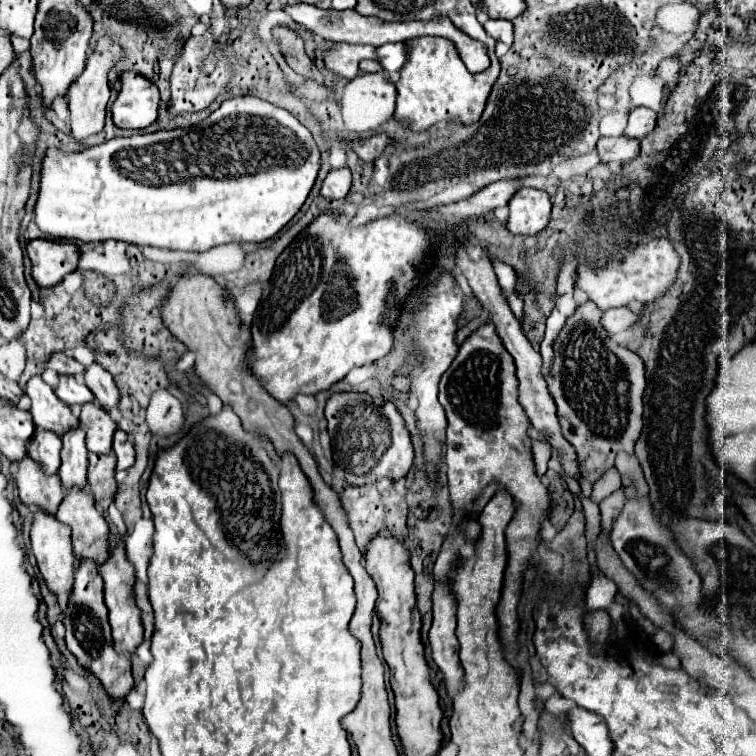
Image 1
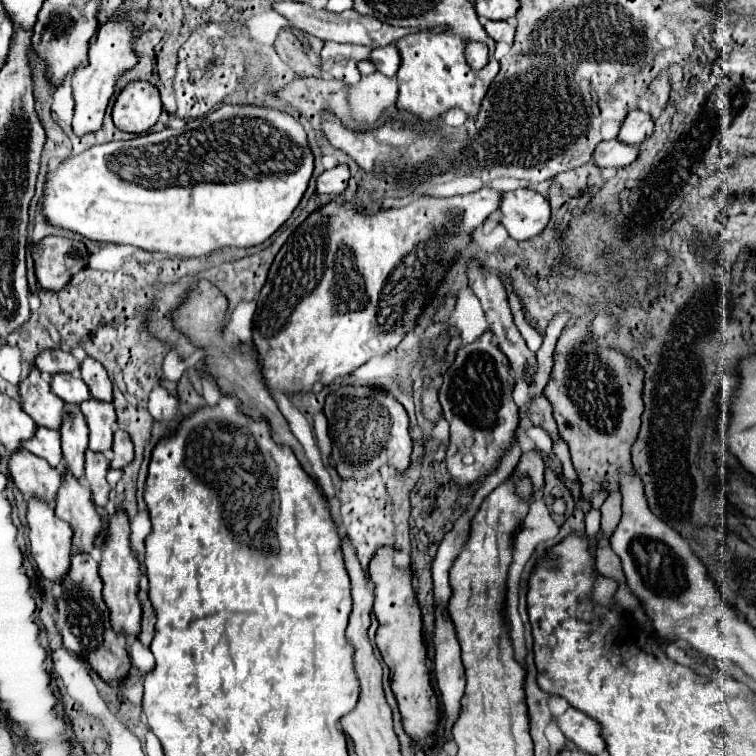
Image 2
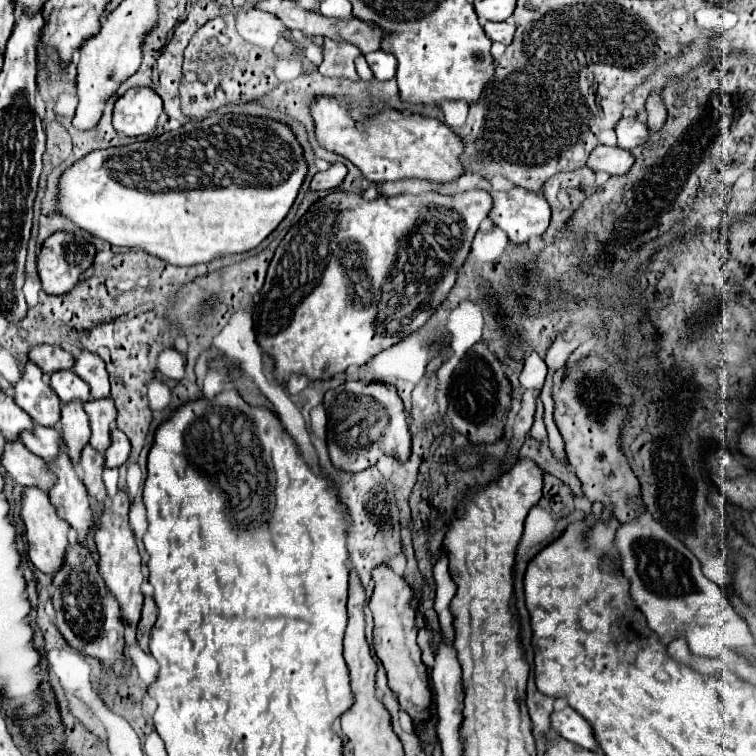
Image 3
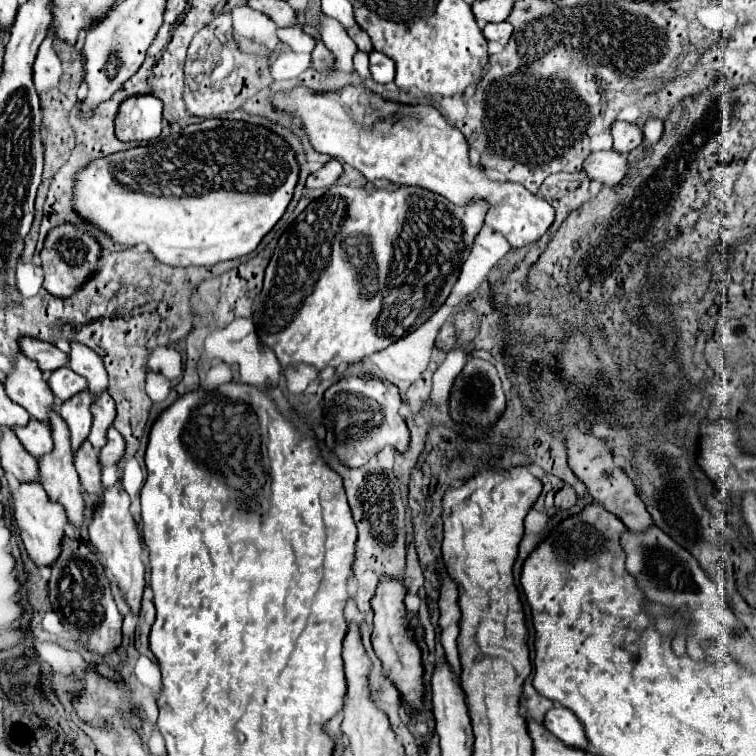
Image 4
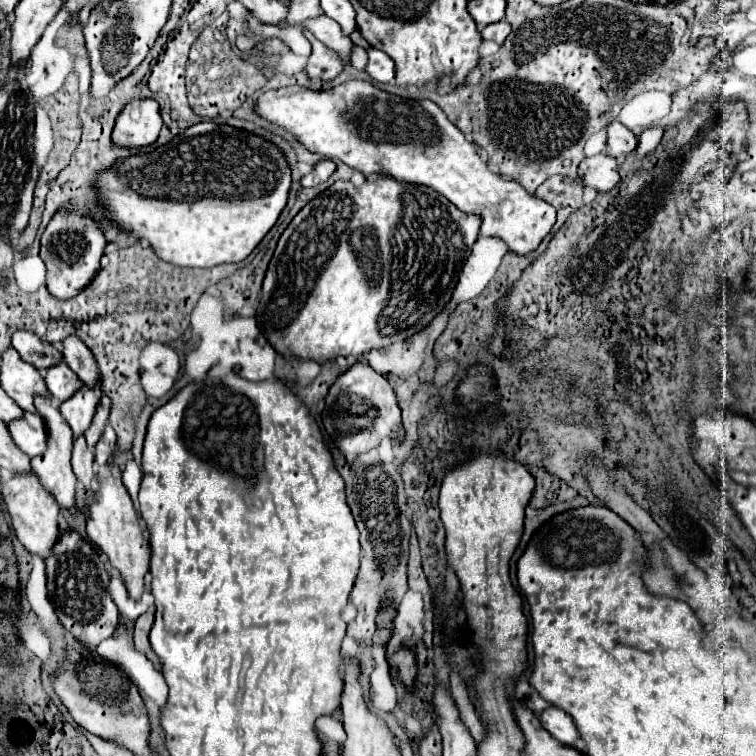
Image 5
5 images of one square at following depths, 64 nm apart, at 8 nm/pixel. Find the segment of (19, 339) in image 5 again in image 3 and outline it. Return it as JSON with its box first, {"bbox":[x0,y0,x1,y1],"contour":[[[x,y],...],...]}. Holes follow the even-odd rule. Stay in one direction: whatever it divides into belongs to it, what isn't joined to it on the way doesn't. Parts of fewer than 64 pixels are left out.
{"bbox":[30,346,74,374],"contour":[[[38,346],[30,350],[30,360],[46,374],[54,374],[58,370],[70,370],[74,366],[74,356],[60,346]]]}

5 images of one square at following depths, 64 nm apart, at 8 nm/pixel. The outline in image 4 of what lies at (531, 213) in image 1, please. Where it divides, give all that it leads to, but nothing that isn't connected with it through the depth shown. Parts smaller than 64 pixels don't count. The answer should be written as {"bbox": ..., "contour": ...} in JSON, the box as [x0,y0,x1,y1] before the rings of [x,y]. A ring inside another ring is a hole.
{"bbox":[272,86,554,248],"contour":[[[346,86],[326,94],[296,88],[276,94],[272,102],[286,112],[294,112],[296,118],[302,120],[318,152],[342,158],[370,182],[386,178],[394,184],[422,186],[454,204],[468,204],[472,198],[488,200],[490,210],[486,214],[486,224],[502,232],[514,248],[536,242],[554,222],[554,208],[544,198],[528,192],[522,184],[490,180],[484,170],[470,160],[470,150],[462,132],[450,126],[436,108],[388,102],[366,92],[364,86]]]}

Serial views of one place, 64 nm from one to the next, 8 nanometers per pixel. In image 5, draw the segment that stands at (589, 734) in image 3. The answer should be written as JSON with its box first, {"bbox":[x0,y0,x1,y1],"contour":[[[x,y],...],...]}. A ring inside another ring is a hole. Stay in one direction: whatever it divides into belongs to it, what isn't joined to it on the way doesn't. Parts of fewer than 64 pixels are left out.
{"bbox":[540,706,584,748],"contour":[[[550,706],[548,710],[544,710],[540,714],[540,722],[562,744],[566,744],[566,746],[580,746],[580,748],[584,746],[584,742],[578,736],[578,728],[576,728],[574,720],[564,710],[560,710],[556,706]]]}

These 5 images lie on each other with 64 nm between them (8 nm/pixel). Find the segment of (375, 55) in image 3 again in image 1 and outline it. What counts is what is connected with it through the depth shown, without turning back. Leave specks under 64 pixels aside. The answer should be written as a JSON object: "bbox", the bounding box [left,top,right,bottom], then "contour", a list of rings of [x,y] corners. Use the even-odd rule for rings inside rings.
{"bbox":[378,42,408,72],"contour":[[[396,42],[396,44],[384,44],[378,48],[378,62],[384,66],[388,72],[398,72],[408,60],[408,46],[406,42]]]}

